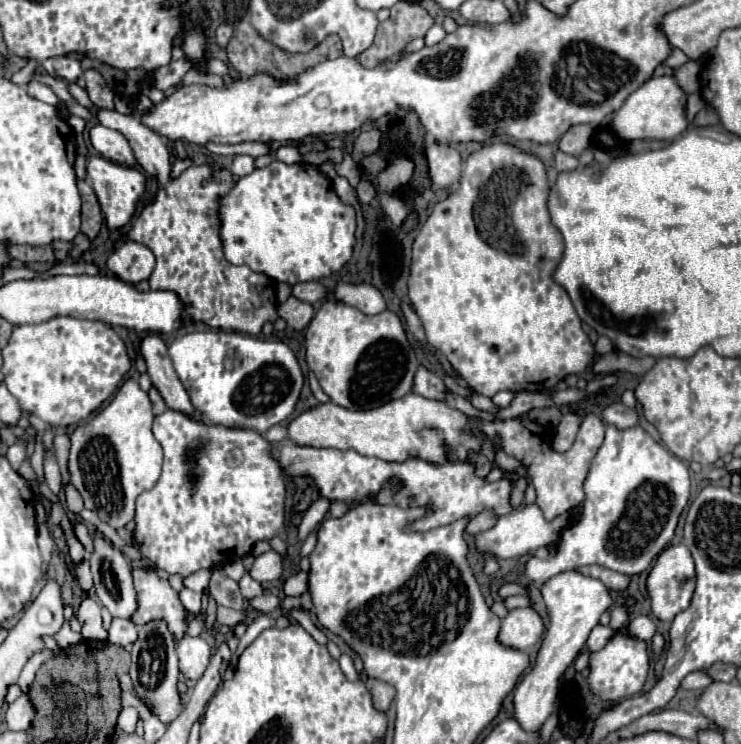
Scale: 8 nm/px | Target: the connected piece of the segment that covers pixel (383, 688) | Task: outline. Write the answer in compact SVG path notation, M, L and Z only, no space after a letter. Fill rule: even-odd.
M367 680L367 690L371 692L371 698L373 698L373 706L379 710L379 712L387 712L389 710L389 704L393 702L395 698L395 692L393 692L393 686L381 682L381 680Z

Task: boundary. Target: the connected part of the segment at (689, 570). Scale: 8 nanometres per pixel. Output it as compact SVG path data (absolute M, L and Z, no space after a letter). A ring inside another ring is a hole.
M685 544L667 546L657 556L657 562L647 578L647 592L651 598L653 616L657 616L659 620L671 622L681 610L685 610L689 606L691 596L695 592L695 564L693 564L693 556Z

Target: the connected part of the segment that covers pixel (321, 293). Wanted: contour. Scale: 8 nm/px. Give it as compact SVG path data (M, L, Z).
M303 282L303 284L295 284L291 294L293 294L295 298L303 300L303 302L313 304L313 302L325 298L325 288L323 288L319 282Z

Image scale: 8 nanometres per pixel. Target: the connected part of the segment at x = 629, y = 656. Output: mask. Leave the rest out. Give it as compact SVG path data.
M615 632L605 648L591 652L589 658L589 688L601 700L619 700L628 698L642 690L649 672L649 654L647 642L633 638L625 632Z

